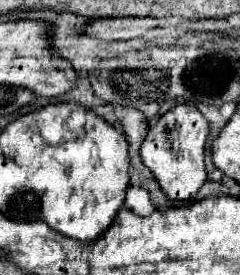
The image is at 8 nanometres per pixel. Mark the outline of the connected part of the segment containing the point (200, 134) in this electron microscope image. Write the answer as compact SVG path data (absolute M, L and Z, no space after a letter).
M179 104L167 114L163 114L157 124L149 130L143 146L141 160L153 172L159 188L171 200L187 200L193 198L203 186L207 174L203 164L205 140L209 134L209 124L203 114L195 106Z

